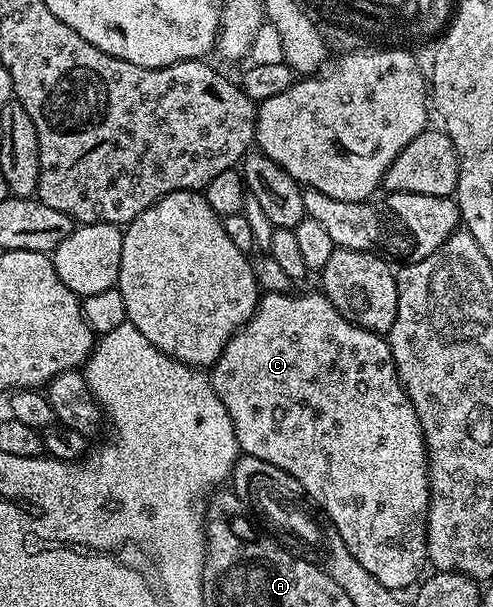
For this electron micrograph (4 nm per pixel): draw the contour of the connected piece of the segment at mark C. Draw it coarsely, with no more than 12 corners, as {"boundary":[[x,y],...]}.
{"boundary":[[264,293],[211,366],[390,590],[428,561],[428,452],[387,340]]}

